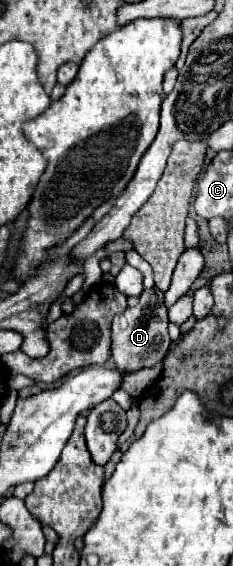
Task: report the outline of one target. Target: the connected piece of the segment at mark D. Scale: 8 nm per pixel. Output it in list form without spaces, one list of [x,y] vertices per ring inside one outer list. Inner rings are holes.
[[[153,287],[145,289],[139,297],[137,307],[129,307],[127,311],[113,317],[113,345],[111,345],[111,359],[117,367],[127,371],[139,371],[143,367],[153,367],[157,361],[161,361],[167,353],[167,347],[171,345],[169,333],[167,333],[167,307],[163,303],[163,291]]]

